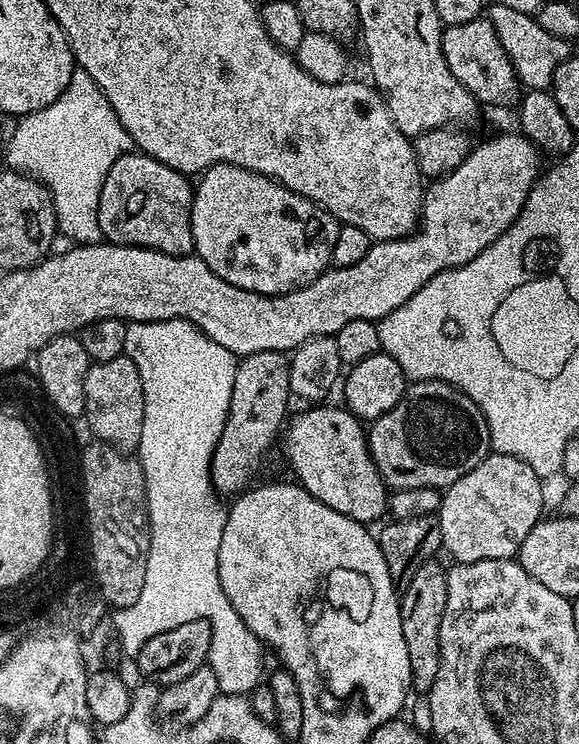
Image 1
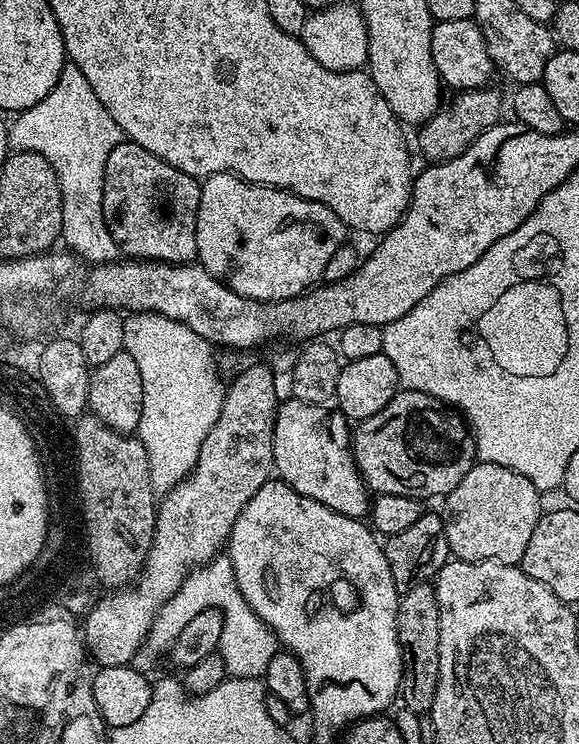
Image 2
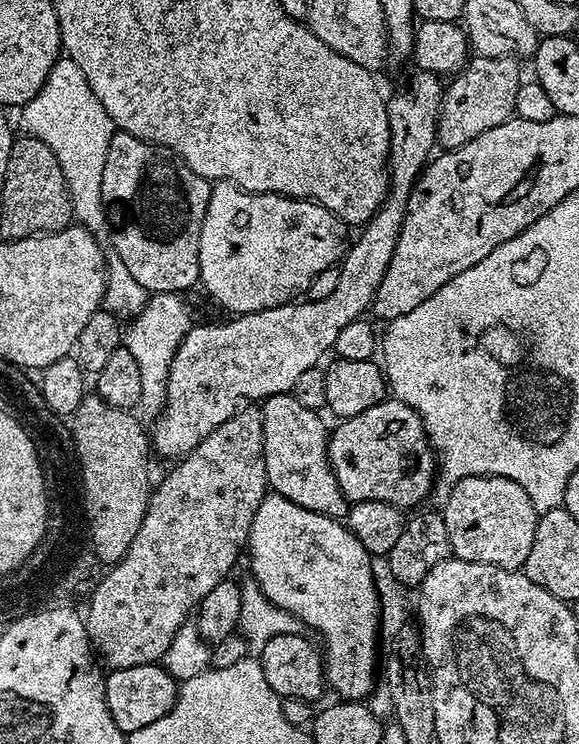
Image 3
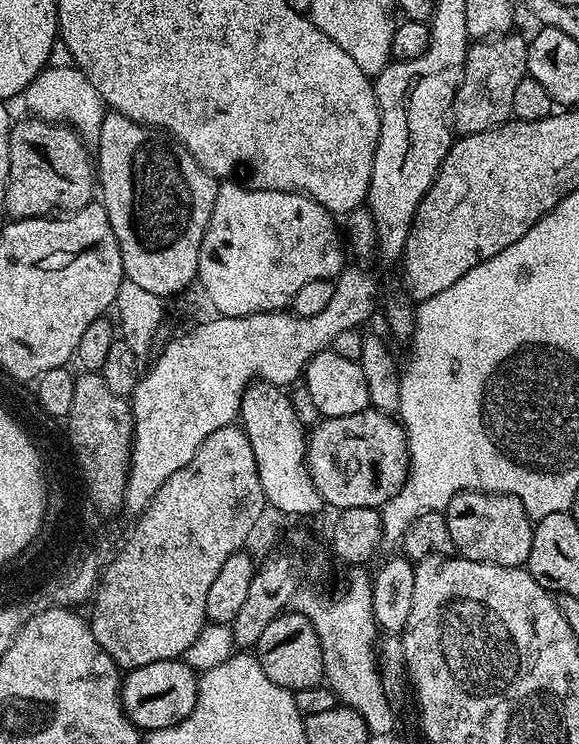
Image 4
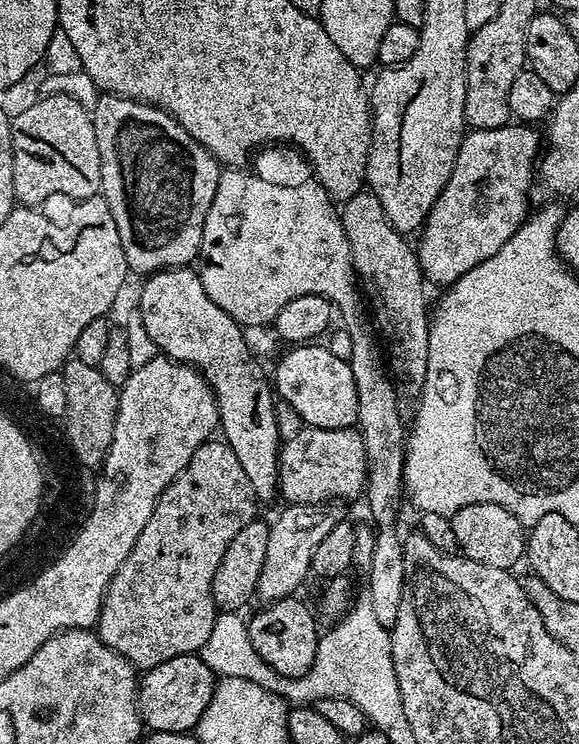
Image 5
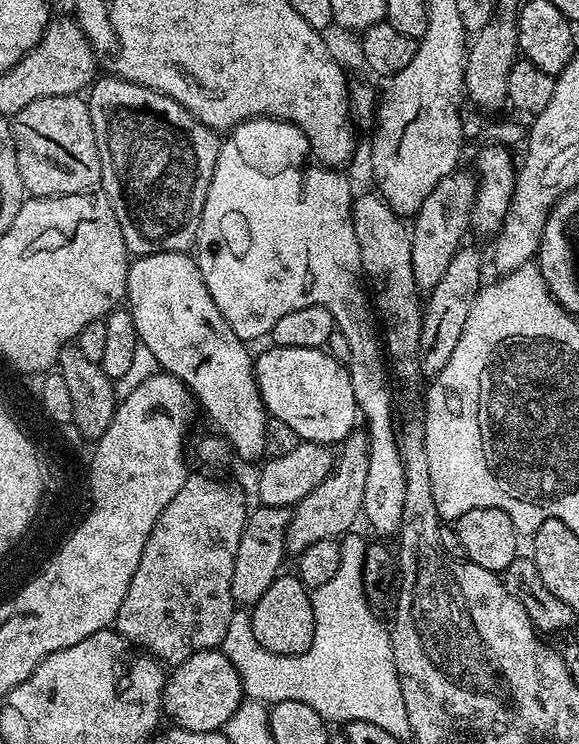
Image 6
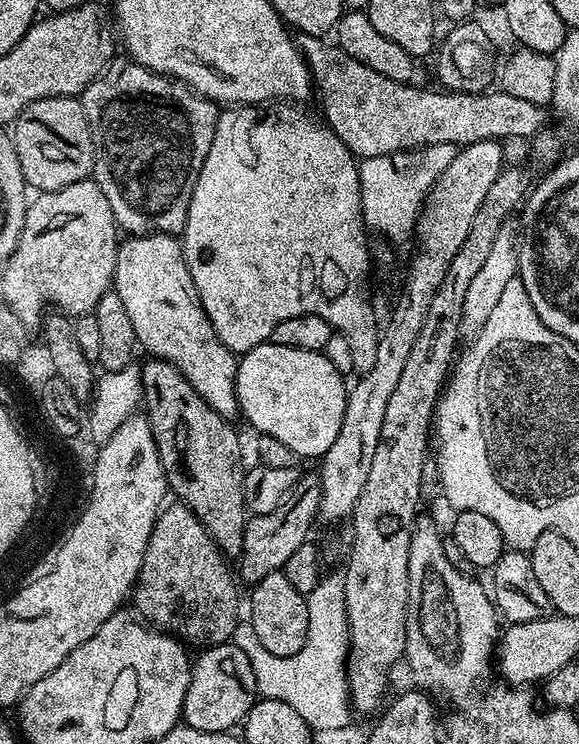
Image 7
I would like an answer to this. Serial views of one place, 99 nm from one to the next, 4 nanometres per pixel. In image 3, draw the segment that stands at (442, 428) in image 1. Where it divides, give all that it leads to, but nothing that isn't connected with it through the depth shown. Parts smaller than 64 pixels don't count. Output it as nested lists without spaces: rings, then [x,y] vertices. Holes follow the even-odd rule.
[[[386,398],[378,402],[378,406],[362,410],[362,414],[343,417],[337,424],[340,425],[333,427],[328,437],[328,461],[332,463],[334,478],[345,500],[377,500],[394,504],[401,510],[412,510],[417,507],[415,504],[419,500],[427,498],[428,491],[432,488],[432,480],[434,484],[438,476],[438,460],[422,418],[413,408],[406,406],[406,402]]]

